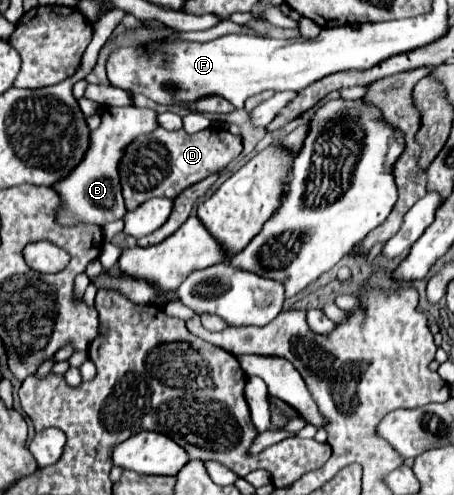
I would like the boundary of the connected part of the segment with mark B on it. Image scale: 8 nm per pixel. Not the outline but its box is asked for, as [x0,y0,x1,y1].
[53,107,159,225]

